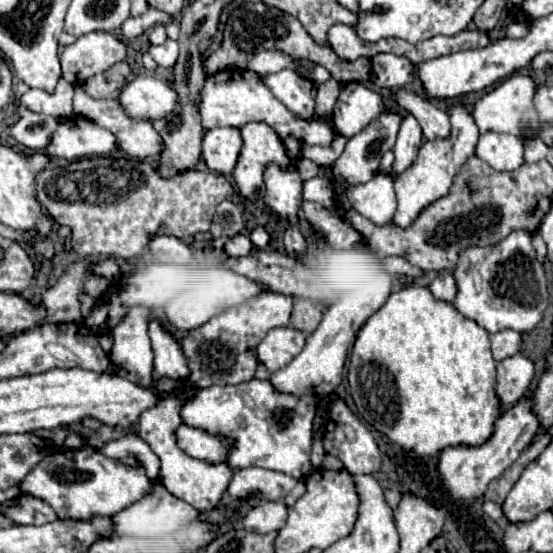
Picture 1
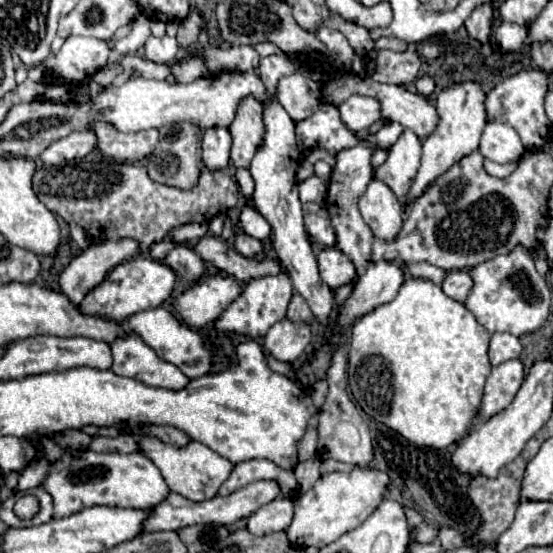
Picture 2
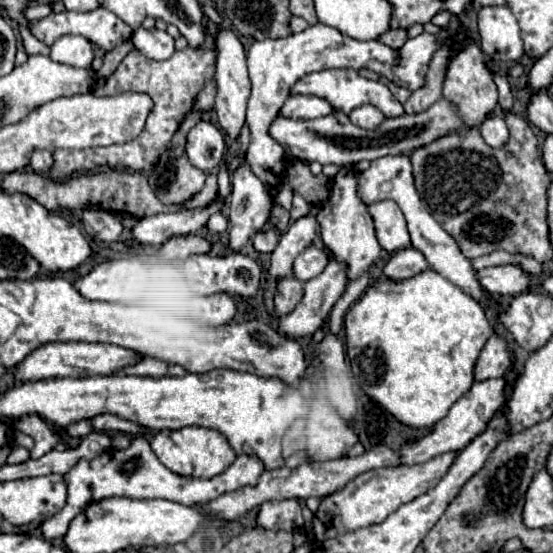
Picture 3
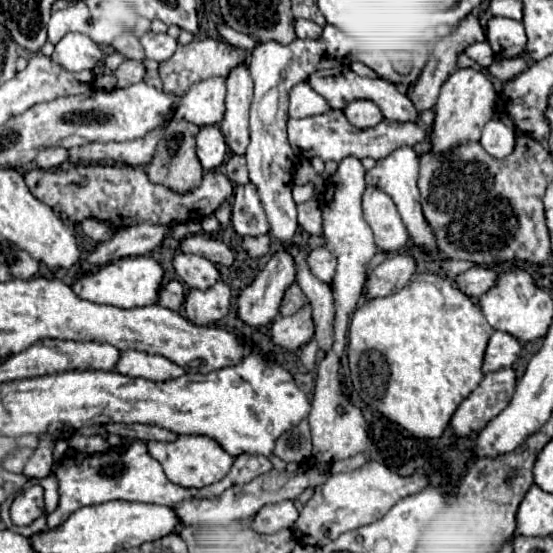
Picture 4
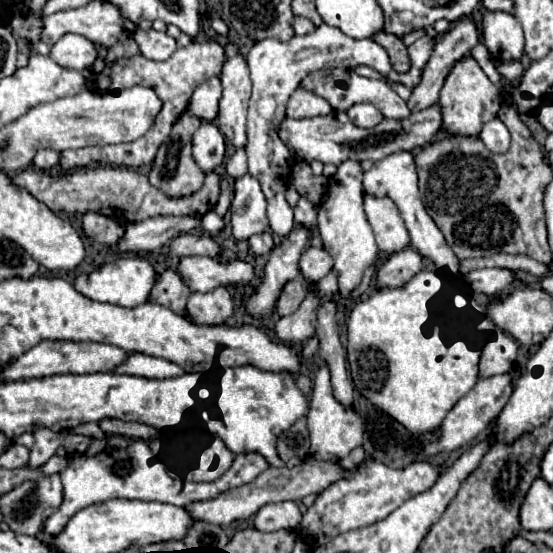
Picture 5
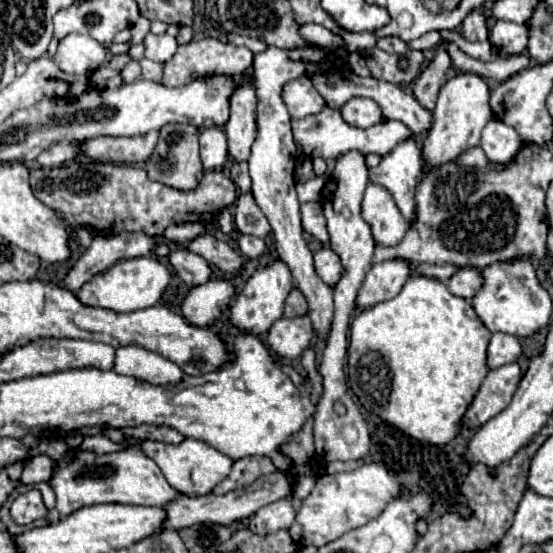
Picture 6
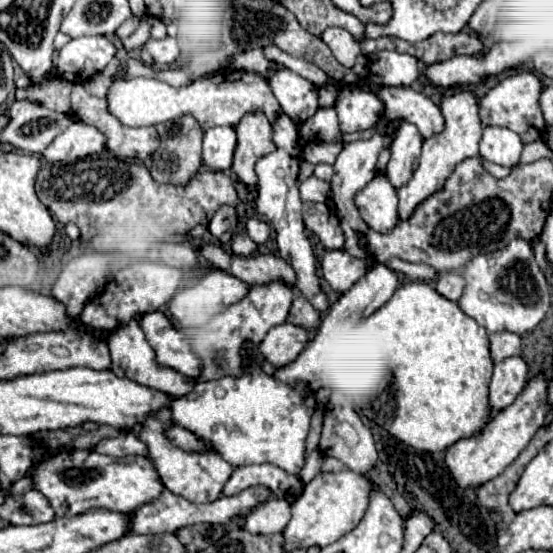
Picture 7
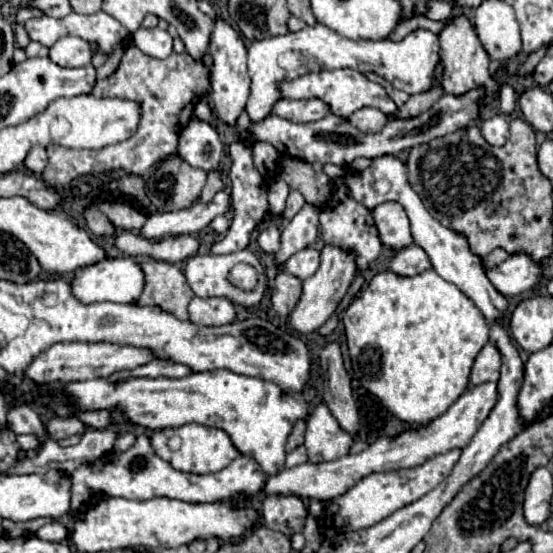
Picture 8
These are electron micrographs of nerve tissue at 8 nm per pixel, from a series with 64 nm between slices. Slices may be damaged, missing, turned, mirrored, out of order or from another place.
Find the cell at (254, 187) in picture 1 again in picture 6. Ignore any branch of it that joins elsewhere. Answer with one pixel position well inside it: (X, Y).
(241, 127)

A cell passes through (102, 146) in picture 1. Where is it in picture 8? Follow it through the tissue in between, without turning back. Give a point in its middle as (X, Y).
(36, 162)

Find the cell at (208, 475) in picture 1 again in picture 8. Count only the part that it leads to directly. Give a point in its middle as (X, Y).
(204, 450)

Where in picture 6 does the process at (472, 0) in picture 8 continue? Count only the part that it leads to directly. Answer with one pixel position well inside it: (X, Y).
(517, 8)

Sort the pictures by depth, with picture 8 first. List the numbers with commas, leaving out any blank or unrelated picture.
8, 3, 5, 4, 6, 2, 7, 1

